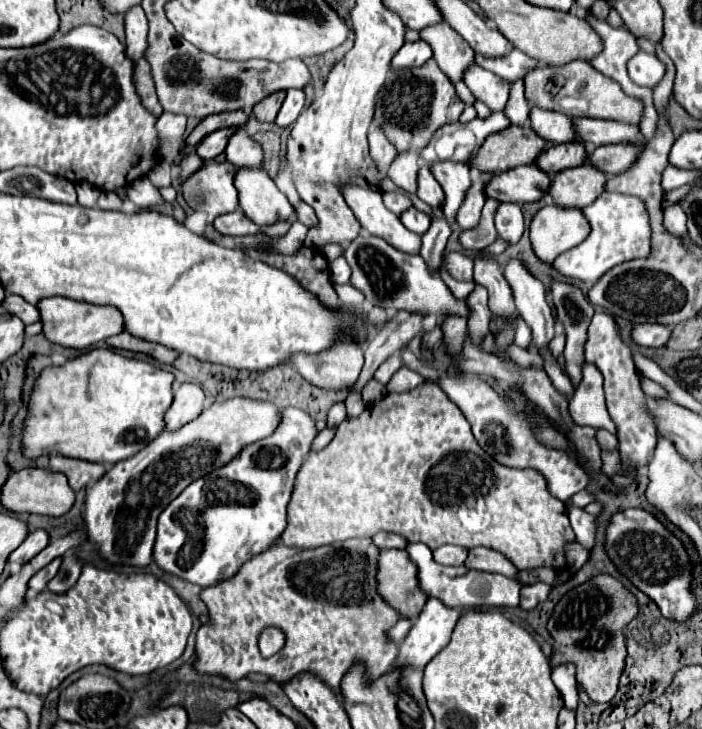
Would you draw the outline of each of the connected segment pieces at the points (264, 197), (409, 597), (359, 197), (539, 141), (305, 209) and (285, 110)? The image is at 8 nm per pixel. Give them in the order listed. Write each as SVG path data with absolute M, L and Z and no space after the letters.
M240 167L234 177L240 209L254 223L274 223L276 219L292 219L292 205L276 187L266 169Z
M384 549L380 553L380 593L392 603L392 607L410 619L416 619L428 601L428 595L418 585L418 567L410 561L406 549Z
M342 185L342 195L360 221L362 229L366 229L370 235L382 237L392 247L404 251L404 253L418 253L420 251L420 235L408 231L398 215L388 211L382 203L382 193L372 191L366 187L356 185Z
M510 125L504 131L490 135L488 143L476 151L470 165L476 165L480 171L504 173L520 165L534 165L536 157L548 149L548 141L534 133L532 127Z
M298 201L298 203L294 205L294 211L296 211L296 219L298 219L300 223L304 223L306 227L314 227L316 215L314 215L314 211L312 211L312 207L310 207L308 203Z
M288 89L288 95L282 103L282 109L276 117L276 125L280 125L280 127L292 125L296 121L296 117L300 115L302 107L304 107L304 91L302 89Z

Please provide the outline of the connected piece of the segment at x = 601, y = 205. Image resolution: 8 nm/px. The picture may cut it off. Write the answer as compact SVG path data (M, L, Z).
M604 191L598 199L594 199L582 211L590 221L592 231L578 247L564 251L554 261L554 267L562 275L594 283L606 271L610 271L612 267L616 267L624 261L632 261L632 259L650 255L650 221L648 221L648 211L646 211L646 205L642 199L632 197L632 195Z

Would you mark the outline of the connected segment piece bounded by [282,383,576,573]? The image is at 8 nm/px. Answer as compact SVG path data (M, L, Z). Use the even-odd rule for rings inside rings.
M424 383L412 391L406 393L388 393L384 395L376 405L366 407L362 415L358 417L346 417L340 425L338 425L338 433L336 437L322 449L322 451L310 451L308 459L304 461L304 467L298 471L296 477L296 487L292 493L292 501L288 505L288 527L282 535L284 545L290 547L300 547L300 549L312 549L312 547L320 547L320 545L328 545L334 541L344 541L350 537L372 537L378 531L390 531L390 533L400 533L404 535L410 543L422 541L426 543L430 549L436 549L440 545L458 545L464 549L470 547L488 547L488 549L496 549L500 553L504 553L520 571L522 569L538 569L538 567L552 567L558 573L564 573L568 569L568 561L566 561L566 545L574 543L574 531L570 527L568 521L568 513L564 503L560 503L550 491L548 491L548 483L544 479L544 475L540 471L534 469L510 469L504 467L500 463L496 463L492 457L486 455L486 463L484 463L484 449L478 447L472 431L470 431L470 423L466 421L466 417L462 415L462 411L440 391L438 385L434 383Z

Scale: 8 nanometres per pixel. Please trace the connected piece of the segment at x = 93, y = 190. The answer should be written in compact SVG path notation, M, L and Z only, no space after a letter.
M78 183L76 193L78 193L78 203L80 205L96 207L96 199L99 198L101 191L98 187L94 187L92 183Z

